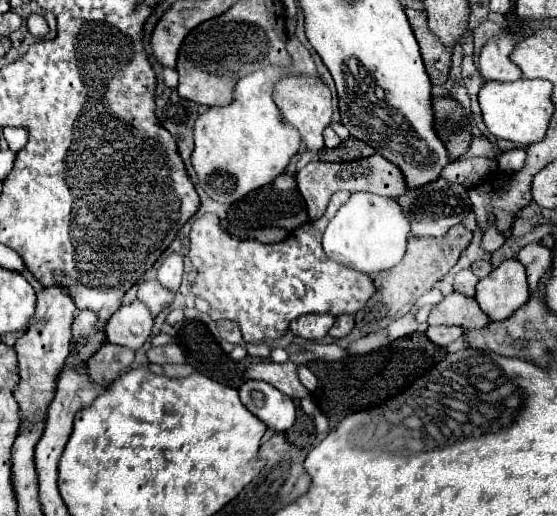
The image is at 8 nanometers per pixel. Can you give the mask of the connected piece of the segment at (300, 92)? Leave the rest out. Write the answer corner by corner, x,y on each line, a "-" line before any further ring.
286,77
274,87
274,101
284,117
284,121
300,133
302,143
308,151
322,151
324,137
322,131
332,123
332,97
330,89
322,83
320,77

